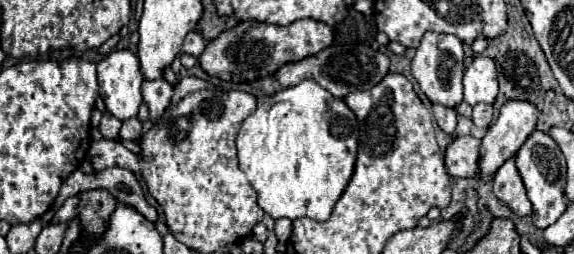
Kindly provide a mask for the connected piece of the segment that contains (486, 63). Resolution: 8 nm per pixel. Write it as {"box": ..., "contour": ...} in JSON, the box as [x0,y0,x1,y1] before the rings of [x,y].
{"box":[463,56,497,106],"contour":[[[479,56],[471,62],[463,76],[465,100],[475,106],[479,102],[493,104],[497,98],[497,68],[493,58]]]}

